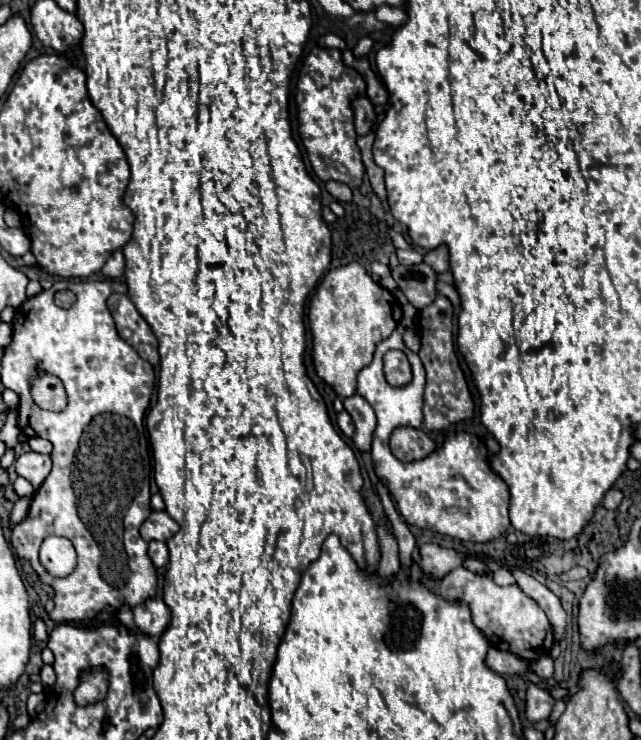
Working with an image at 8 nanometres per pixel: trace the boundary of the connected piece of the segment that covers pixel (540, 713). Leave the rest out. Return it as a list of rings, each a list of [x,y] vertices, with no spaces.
[[[525,680],[525,682],[527,682],[527,696],[525,696],[525,716],[527,716],[527,720],[531,720],[531,722],[547,720],[553,704],[555,704],[553,696],[547,690],[539,688],[537,684],[533,684],[529,680]]]

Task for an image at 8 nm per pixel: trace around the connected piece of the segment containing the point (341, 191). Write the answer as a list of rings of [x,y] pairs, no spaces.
[[[331,180],[331,182],[325,184],[325,188],[327,188],[327,192],[329,192],[335,200],[339,200],[339,202],[349,202],[349,200],[351,200],[351,188],[349,188],[347,184],[341,184],[341,182]]]

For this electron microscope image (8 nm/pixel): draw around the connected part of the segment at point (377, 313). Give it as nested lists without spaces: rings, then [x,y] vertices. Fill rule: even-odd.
[[[359,262],[331,268],[323,276],[309,306],[309,326],[313,332],[313,364],[317,376],[323,378],[339,396],[343,398],[351,396],[357,388],[357,372],[367,364],[371,364],[375,346],[397,328],[399,320],[401,320],[401,304],[397,302],[397,298],[387,288],[377,284]]]

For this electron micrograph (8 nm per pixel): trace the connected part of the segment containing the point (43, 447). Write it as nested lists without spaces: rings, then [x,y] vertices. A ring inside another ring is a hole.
[[[29,438],[29,446],[31,446],[31,450],[41,452],[41,454],[51,454],[51,450],[53,450],[53,444],[45,438]]]

